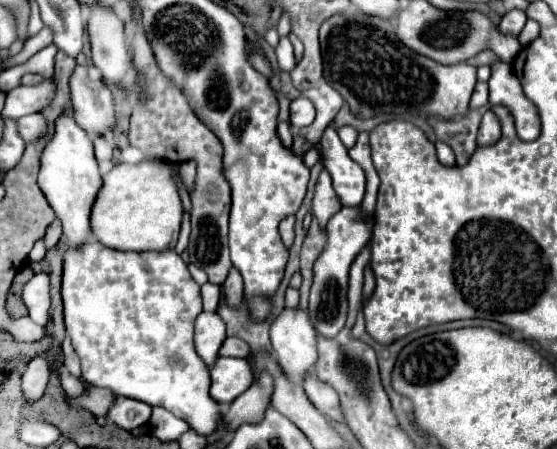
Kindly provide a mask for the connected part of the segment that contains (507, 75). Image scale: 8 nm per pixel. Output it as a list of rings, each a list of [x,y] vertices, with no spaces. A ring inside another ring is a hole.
[[[493,62],[489,78],[489,104],[505,106],[515,118],[515,130],[521,140],[539,138],[541,122],[535,104],[523,94],[519,80],[515,78],[511,64]]]

